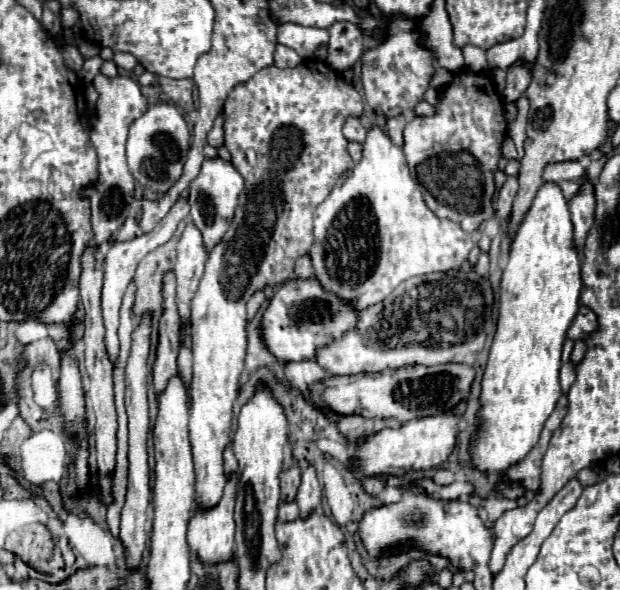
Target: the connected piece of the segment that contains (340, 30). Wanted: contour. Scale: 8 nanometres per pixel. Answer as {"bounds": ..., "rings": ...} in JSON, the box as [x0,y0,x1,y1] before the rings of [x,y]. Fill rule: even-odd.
{"bounds":[326,22,364,72],"rings":[[[336,22],[328,28],[328,58],[326,64],[338,72],[352,68],[364,52],[362,32],[352,22]]]}

